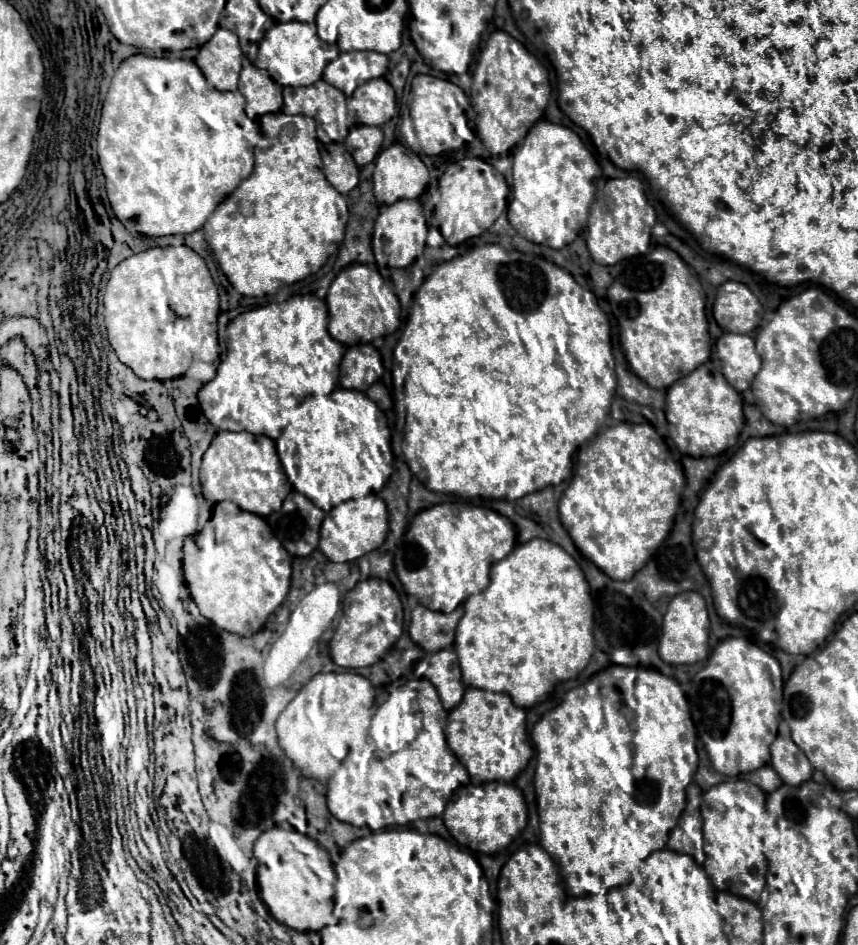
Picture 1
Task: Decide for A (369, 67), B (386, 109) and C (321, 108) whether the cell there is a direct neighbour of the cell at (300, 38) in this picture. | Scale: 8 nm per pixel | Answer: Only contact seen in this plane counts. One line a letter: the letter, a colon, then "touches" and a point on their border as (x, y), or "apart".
A: touches (327, 64)
B: apart
C: touches (302, 86)

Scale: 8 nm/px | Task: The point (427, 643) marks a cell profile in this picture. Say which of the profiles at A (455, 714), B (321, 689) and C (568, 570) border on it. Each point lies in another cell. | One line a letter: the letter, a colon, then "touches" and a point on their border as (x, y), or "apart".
A: apart
B: apart
C: touches (457, 625)

